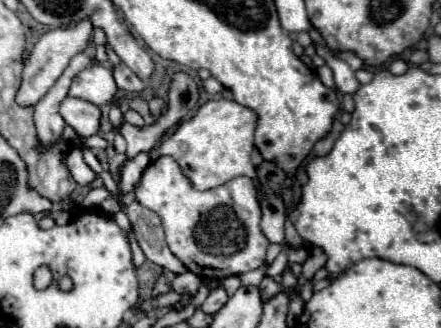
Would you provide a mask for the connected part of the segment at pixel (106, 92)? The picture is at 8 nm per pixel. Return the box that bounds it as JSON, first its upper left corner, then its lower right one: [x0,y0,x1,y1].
[69,63,117,105]

